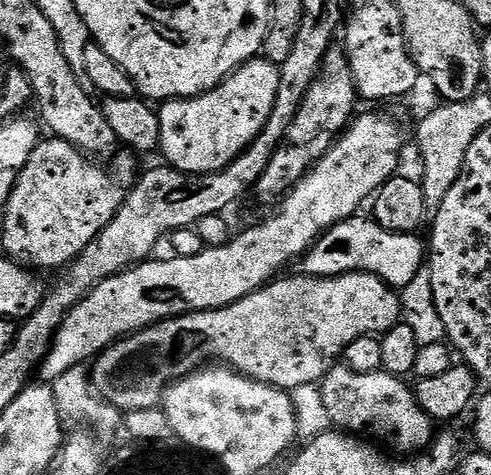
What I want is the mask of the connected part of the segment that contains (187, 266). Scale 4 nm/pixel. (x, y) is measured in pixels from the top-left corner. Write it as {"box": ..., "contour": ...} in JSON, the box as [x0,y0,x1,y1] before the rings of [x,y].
{"box":[42,115,403,382],"contour":[[[356,115],[343,129],[335,145],[313,165],[307,175],[293,185],[286,196],[278,201],[279,209],[264,224],[255,224],[252,228],[245,229],[240,236],[238,233],[227,243],[216,248],[204,247],[203,252],[193,254],[193,258],[181,258],[176,255],[172,255],[171,260],[148,258],[142,264],[136,264],[117,276],[110,276],[97,285],[80,304],[69,310],[65,322],[61,322],[55,340],[47,351],[47,357],[43,359],[42,379],[53,382],[61,378],[65,370],[73,370],[94,361],[95,357],[105,351],[110,344],[133,332],[139,332],[142,328],[160,324],[162,320],[169,320],[172,316],[186,316],[188,312],[208,312],[214,308],[227,308],[242,296],[253,294],[272,278],[278,277],[282,273],[279,271],[286,264],[293,263],[295,259],[296,263],[306,256],[308,250],[315,245],[315,241],[334,224],[341,220],[350,220],[356,215],[362,209],[359,207],[366,200],[368,203],[378,192],[379,187],[396,175],[398,168],[395,167],[399,164],[399,151],[402,148],[403,136],[389,117]]]}

